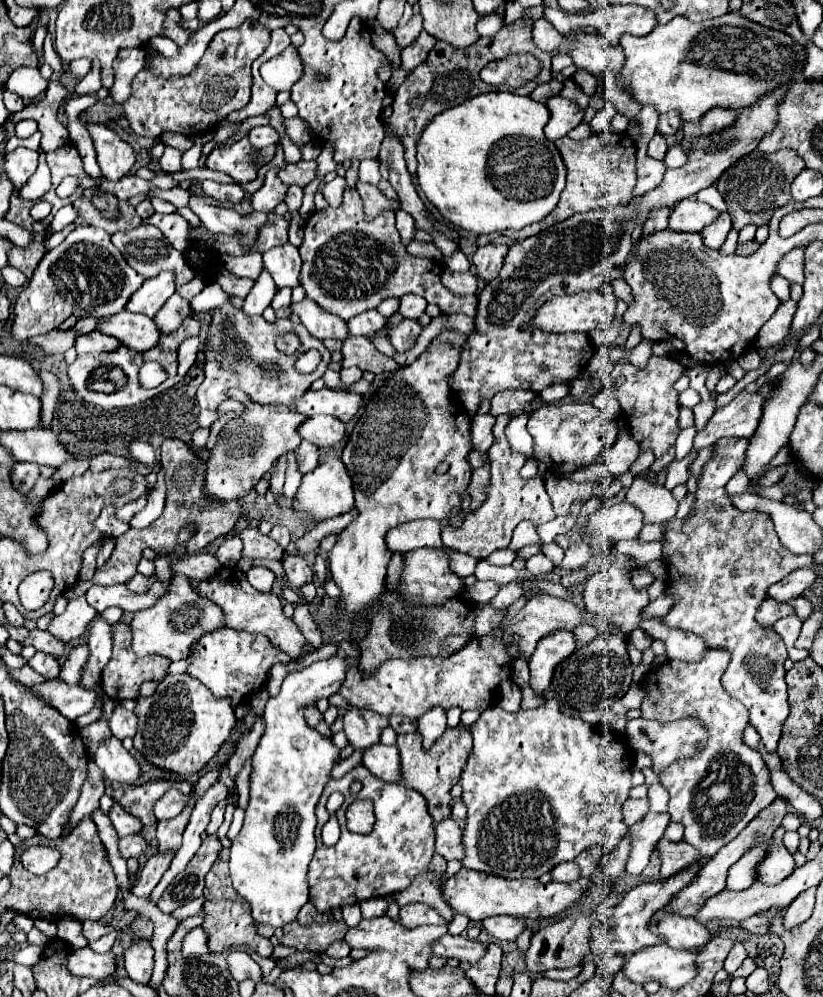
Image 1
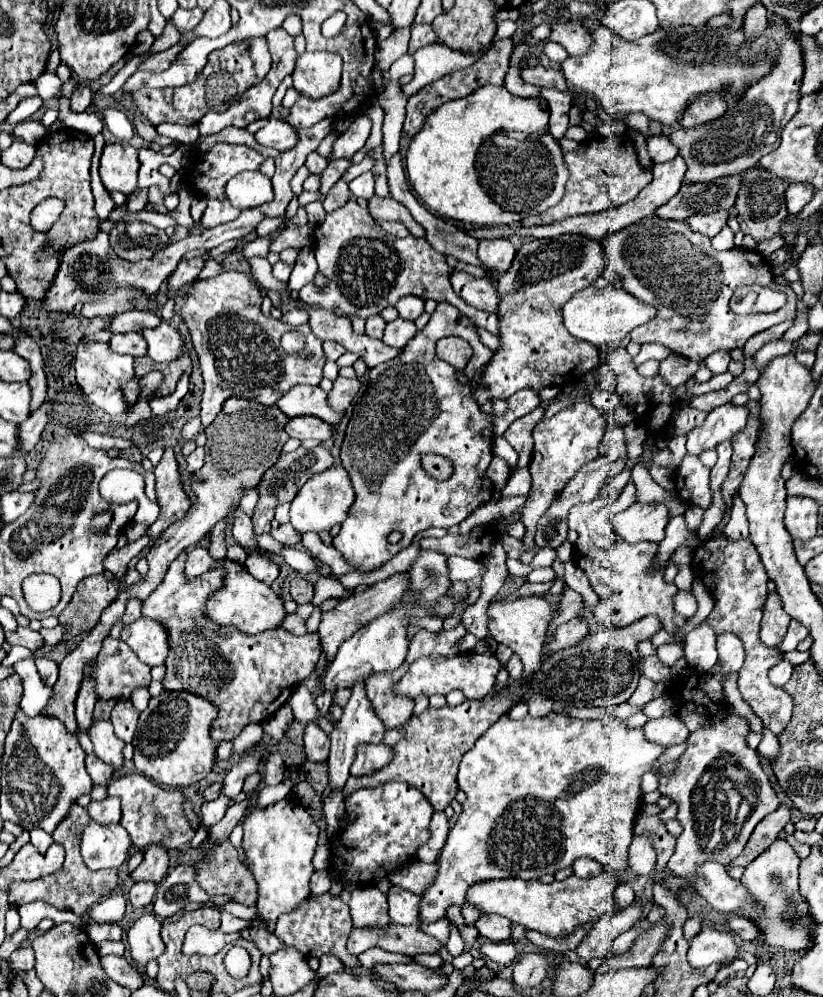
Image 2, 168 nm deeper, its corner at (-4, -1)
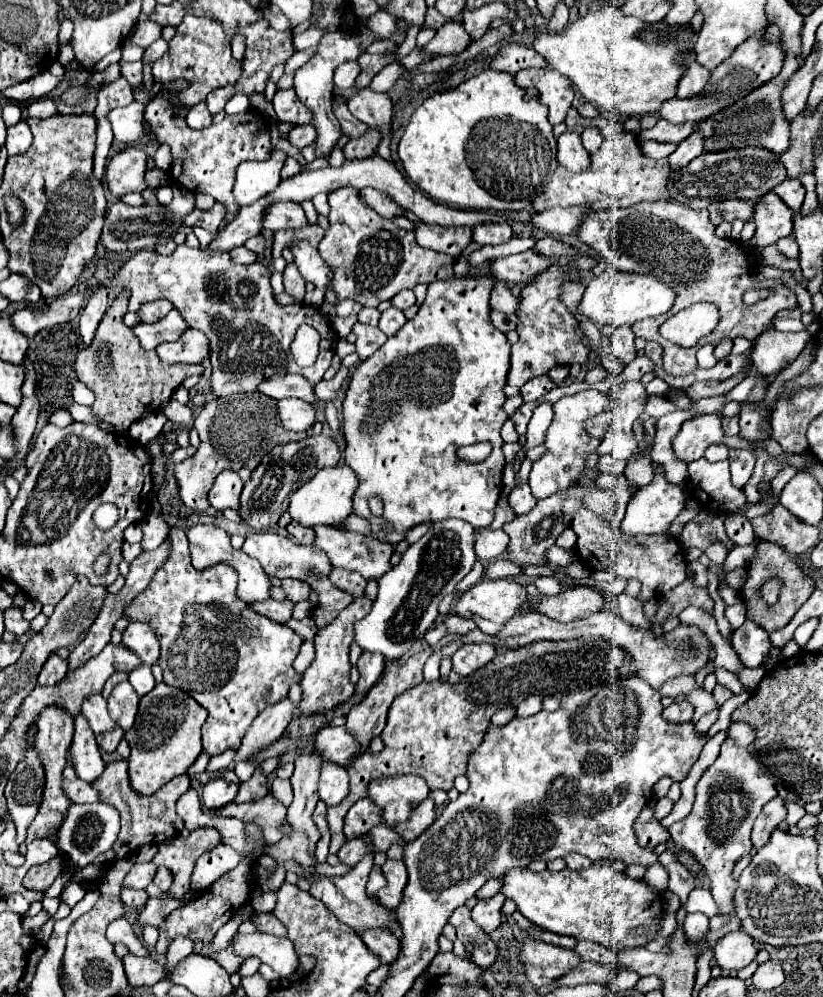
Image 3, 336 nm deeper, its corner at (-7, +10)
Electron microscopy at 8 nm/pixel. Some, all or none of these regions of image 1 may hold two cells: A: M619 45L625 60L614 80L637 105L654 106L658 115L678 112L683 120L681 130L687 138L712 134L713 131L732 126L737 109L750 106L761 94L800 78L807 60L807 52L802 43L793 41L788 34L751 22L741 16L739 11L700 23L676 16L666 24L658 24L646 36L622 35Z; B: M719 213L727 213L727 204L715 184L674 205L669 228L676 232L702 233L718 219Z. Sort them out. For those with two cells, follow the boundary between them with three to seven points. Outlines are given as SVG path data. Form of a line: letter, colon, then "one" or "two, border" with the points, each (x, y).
A: two, border (736, 109), (713, 106), (696, 122), (683, 123)
B: two, border (695, 196), (697, 199), (711, 205), (718, 213)

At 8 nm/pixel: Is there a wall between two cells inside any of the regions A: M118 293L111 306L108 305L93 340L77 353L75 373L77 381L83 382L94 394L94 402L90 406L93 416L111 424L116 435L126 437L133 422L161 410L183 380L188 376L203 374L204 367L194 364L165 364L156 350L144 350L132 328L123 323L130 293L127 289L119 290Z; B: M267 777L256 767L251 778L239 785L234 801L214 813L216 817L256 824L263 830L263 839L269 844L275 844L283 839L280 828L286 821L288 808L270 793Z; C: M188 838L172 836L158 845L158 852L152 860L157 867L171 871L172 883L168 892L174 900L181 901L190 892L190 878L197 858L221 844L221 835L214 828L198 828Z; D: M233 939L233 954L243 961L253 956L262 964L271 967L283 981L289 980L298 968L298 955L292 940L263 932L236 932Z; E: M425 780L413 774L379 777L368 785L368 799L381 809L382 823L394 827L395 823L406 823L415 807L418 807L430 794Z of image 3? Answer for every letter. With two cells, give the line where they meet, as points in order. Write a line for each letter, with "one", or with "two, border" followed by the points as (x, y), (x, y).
A: one
B: two, border (269, 793), (261, 799), (254, 801), (234, 801)
C: one
D: one
E: one

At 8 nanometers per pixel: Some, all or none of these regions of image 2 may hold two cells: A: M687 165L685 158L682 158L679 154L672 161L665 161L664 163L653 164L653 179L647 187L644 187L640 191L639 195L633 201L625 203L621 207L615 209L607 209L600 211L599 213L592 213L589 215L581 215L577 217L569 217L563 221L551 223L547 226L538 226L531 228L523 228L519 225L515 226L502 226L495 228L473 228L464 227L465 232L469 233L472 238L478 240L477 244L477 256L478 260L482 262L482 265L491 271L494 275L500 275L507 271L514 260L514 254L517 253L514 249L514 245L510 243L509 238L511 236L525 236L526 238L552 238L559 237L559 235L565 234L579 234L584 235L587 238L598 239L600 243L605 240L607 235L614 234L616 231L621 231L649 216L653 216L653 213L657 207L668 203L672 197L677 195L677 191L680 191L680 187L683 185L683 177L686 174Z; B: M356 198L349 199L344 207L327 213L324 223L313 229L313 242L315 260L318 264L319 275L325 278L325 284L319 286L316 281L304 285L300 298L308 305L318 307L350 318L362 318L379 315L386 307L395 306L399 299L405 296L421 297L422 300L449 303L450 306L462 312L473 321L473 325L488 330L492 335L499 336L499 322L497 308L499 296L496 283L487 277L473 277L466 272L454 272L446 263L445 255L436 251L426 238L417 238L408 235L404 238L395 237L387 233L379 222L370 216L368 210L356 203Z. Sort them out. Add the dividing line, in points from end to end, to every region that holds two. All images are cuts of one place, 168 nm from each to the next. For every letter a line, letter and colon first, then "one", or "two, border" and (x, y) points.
A: two, border (508, 238), (492, 237), (482, 238), (478, 241)
B: two, border (453, 271), (449, 276), (452, 289), (468, 304), (496, 314)

